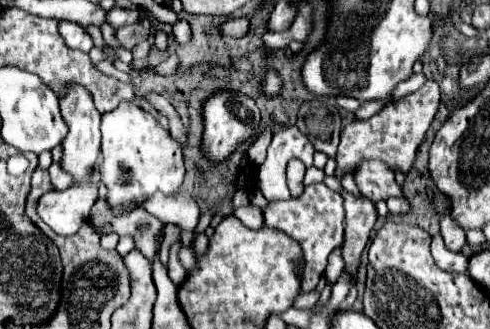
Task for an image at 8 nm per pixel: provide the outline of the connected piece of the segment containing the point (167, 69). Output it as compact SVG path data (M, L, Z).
M176 55L170 56L165 62L158 65L156 68L149 68L149 72L157 73L160 75L171 75L177 71L179 66L179 61L177 60Z

